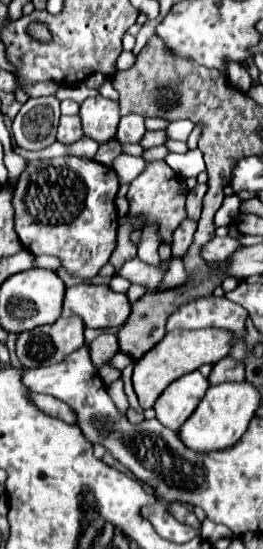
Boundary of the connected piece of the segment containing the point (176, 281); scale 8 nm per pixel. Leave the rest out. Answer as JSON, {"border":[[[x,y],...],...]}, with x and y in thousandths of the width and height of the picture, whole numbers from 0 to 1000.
{"border":[[[662,468],[662,472],[646,472],[646,486],[639,486],[639,497],[631,497],[631,508],[616,512],[616,519],[601,526],[662,526],[662,523],[692,519],[707,508],[715,508],[715,497],[700,490],[692,472]]]}

